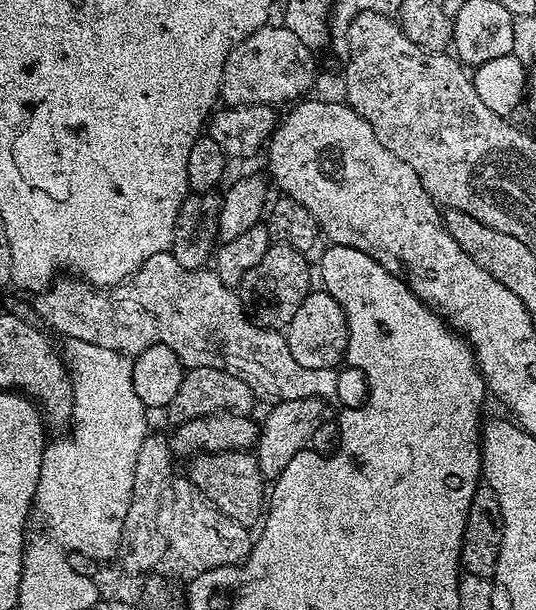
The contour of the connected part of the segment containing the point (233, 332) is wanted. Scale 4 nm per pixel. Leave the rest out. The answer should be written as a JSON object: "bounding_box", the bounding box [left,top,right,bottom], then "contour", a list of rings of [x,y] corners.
{"bounding_box":[34,251,338,402],"contour":[[[170,251],[152,255],[126,281],[109,287],[95,287],[89,281],[62,275],[37,294],[34,309],[63,338],[84,339],[84,343],[96,343],[96,347],[108,347],[108,351],[120,351],[137,355],[154,344],[166,344],[178,356],[186,369],[216,367],[235,373],[247,381],[255,394],[274,397],[275,402],[288,399],[321,397],[331,399],[338,393],[338,377],[333,368],[309,369],[300,367],[288,351],[285,332],[277,329],[262,329],[250,322],[242,309],[242,301],[231,286],[220,283],[218,274],[209,268],[185,270],[176,263]]]}

